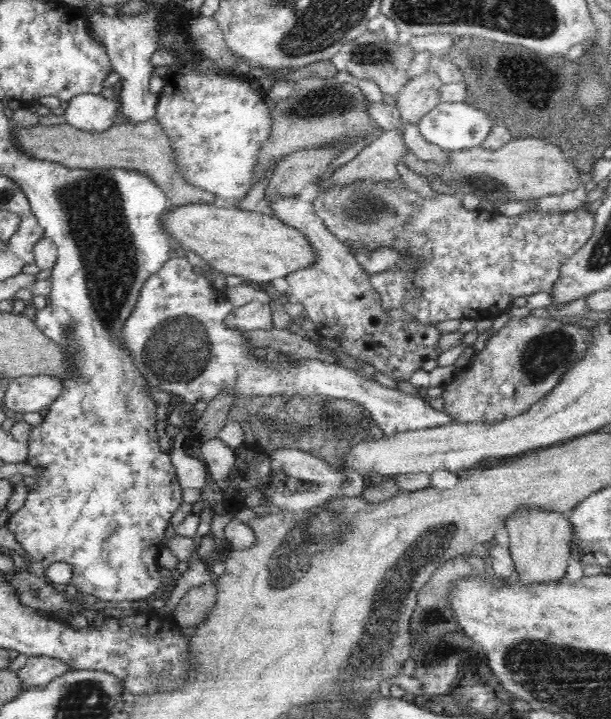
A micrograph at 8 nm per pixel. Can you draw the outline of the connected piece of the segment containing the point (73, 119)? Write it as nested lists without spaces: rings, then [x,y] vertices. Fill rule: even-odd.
[[[100,94],[74,96],[64,112],[68,124],[92,133],[107,132],[116,127],[116,120],[122,115],[118,98],[104,98]]]

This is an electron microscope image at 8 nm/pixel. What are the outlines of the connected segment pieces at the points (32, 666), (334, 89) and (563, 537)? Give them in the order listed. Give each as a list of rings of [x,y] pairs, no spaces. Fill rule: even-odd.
[[[31,656],[28,662],[18,670],[21,690],[42,690],[56,678],[69,672],[68,665],[49,656]]]
[[[307,77],[295,81],[293,91],[283,99],[271,100],[270,134],[262,142],[256,156],[256,166],[252,186],[260,180],[272,176],[285,157],[294,152],[320,151],[321,149],[338,149],[345,151],[368,138],[374,140],[377,121],[368,113],[371,102],[362,94],[360,87],[353,82],[340,82],[338,78]]]
[[[520,505],[506,517],[504,523],[510,531],[509,549],[520,581],[541,583],[558,580],[566,575],[574,534],[574,525],[568,514],[542,507]]]

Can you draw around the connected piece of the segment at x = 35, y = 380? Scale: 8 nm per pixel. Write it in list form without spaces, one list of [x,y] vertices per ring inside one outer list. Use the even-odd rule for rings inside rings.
[[[22,375],[9,380],[3,400],[6,409],[15,414],[40,413],[48,409],[62,391],[63,382],[54,375]]]

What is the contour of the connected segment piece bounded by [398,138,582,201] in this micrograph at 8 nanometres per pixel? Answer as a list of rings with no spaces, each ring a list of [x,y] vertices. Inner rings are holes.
[[[518,138],[510,139],[508,144],[504,144],[498,150],[487,150],[476,146],[468,150],[446,151],[448,164],[439,164],[432,160],[421,160],[413,150],[406,147],[406,154],[402,156],[398,164],[398,172],[403,169],[416,173],[422,179],[432,180],[442,178],[442,182],[457,190],[461,187],[468,176],[488,176],[494,180],[502,180],[502,184],[512,186],[512,200],[532,200],[538,201],[546,196],[561,196],[576,190],[581,185],[582,173],[576,171],[575,161],[568,157],[564,150],[546,144],[540,138]]]

